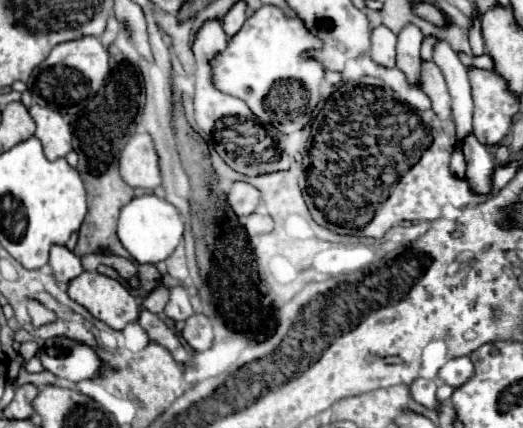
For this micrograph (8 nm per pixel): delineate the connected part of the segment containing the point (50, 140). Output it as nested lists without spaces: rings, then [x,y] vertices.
[[[33,104],[29,112],[37,124],[35,136],[43,144],[43,152],[49,160],[63,158],[71,152],[71,126],[55,108],[41,108],[39,104]]]

